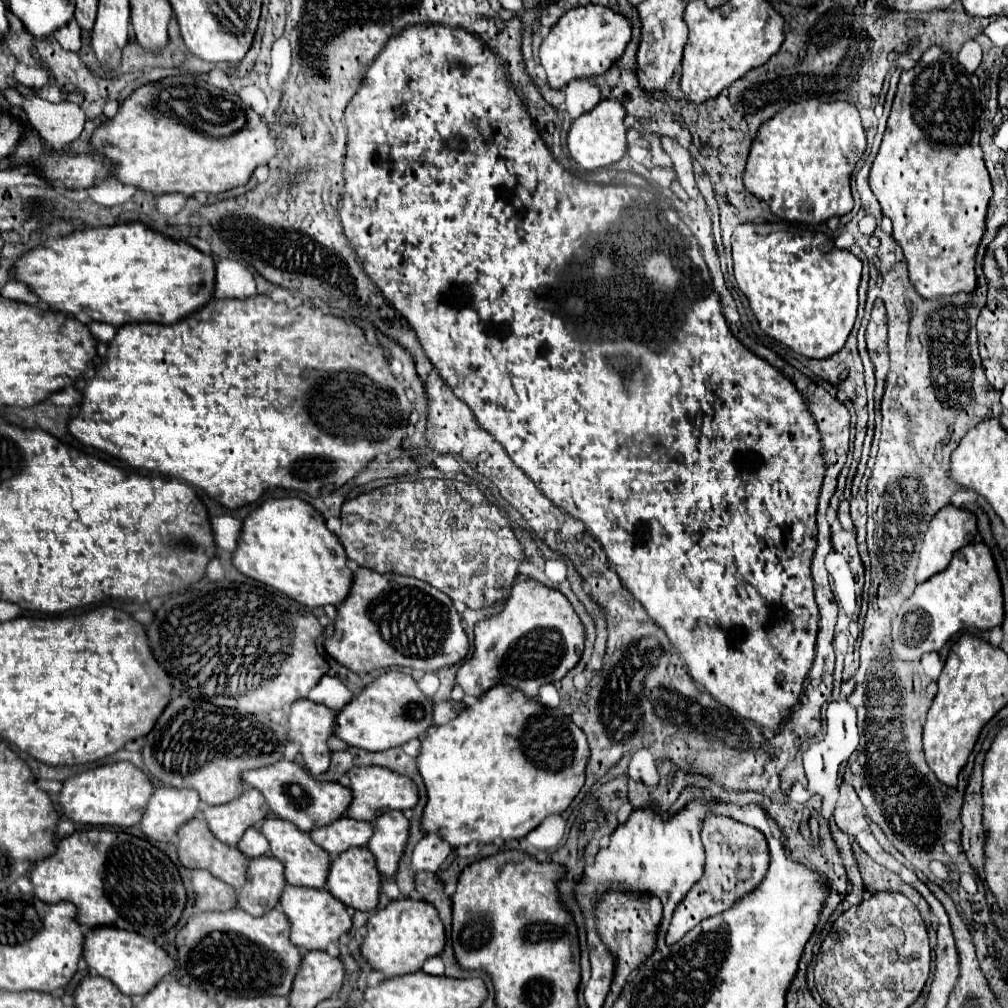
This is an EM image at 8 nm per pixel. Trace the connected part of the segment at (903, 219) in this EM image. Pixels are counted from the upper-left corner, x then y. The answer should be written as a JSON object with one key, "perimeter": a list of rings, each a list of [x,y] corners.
{"perimeter":[[[930,47],[910,71],[902,71],[888,127],[870,169],[870,187],[882,205],[882,213],[892,219],[892,235],[904,251],[910,281],[924,299],[976,289],[974,257],[986,231],[986,213],[992,197],[992,183],[978,145],[980,115],[978,77],[966,73],[940,47]]]}

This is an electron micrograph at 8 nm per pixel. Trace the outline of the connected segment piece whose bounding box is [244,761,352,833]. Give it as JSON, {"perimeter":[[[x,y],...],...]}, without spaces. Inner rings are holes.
{"perimeter":[[[280,761],[276,765],[268,765],[264,769],[246,771],[244,783],[248,787],[260,789],[260,793],[266,797],[270,809],[280,819],[292,821],[306,833],[314,831],[314,827],[326,827],[332,821],[340,819],[352,803],[352,791],[348,787],[344,787],[340,783],[318,781],[318,779],[310,777],[298,763],[292,763],[292,761]]]}

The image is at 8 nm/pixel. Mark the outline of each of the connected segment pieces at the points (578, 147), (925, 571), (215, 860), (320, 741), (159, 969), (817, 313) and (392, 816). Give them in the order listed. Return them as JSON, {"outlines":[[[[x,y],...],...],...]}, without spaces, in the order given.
{"outlines":[[[[604,99],[600,101],[592,111],[578,117],[568,133],[568,151],[572,159],[588,171],[608,167],[616,161],[620,161],[626,153],[626,125],[624,125],[626,111],[620,101],[616,99]]],[[[946,505],[938,511],[938,515],[930,521],[928,529],[926,529],[926,535],[924,535],[924,541],[922,541],[922,549],[920,549],[920,563],[918,563],[918,569],[916,569],[916,581],[918,583],[924,583],[926,579],[930,579],[932,575],[944,571],[952,559],[952,555],[974,541],[974,535],[976,535],[976,515],[970,513],[968,509],[958,509],[954,505]]],[[[194,817],[192,821],[188,821],[186,825],[180,827],[176,847],[178,847],[178,857],[180,857],[184,867],[188,867],[188,869],[206,869],[212,875],[216,875],[218,879],[222,879],[224,883],[232,885],[236,891],[246,883],[246,869],[248,869],[250,859],[244,857],[238,851],[238,847],[230,847],[230,845],[224,845],[222,841],[218,841],[212,835],[208,823],[204,823],[202,817]]],[[[298,699],[296,703],[292,703],[290,707],[290,717],[288,717],[288,723],[290,723],[290,739],[292,741],[298,741],[302,745],[302,757],[304,757],[304,763],[306,767],[310,769],[312,775],[322,775],[328,771],[330,767],[330,755],[332,755],[332,749],[328,747],[328,739],[334,735],[334,723],[336,723],[336,715],[338,711],[334,709],[328,709],[324,705],[318,705],[310,699]]],[[[100,927],[88,931],[84,941],[84,959],[88,963],[90,973],[110,979],[124,995],[130,997],[146,995],[164,975],[168,975],[176,967],[174,959],[168,957],[168,953],[160,945],[134,931],[124,931],[118,927]]],[[[774,221],[760,225],[738,225],[732,233],[732,259],[736,283],[748,297],[750,307],[764,333],[784,343],[792,351],[814,359],[830,357],[844,347],[852,331],[858,307],[856,291],[860,283],[862,261],[856,255],[852,255],[848,249],[838,249],[834,245],[834,239],[824,231],[804,231],[802,227]]],[[[386,811],[380,815],[374,825],[374,835],[368,843],[368,849],[378,859],[378,869],[386,877],[394,877],[398,871],[398,863],[408,845],[410,821],[402,811]]]]}

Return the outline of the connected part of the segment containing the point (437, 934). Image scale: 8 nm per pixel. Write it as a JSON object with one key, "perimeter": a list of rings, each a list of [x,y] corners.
{"perimeter":[[[418,899],[390,901],[386,909],[374,913],[368,919],[366,927],[368,933],[362,943],[362,955],[372,965],[372,969],[382,971],[386,977],[420,971],[424,961],[440,955],[446,945],[446,931],[438,917],[438,911],[434,905]]]}

